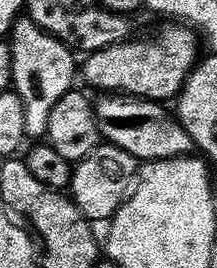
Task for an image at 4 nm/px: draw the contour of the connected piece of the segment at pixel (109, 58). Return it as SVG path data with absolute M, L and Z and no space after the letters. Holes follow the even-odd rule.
M162 22L151 36L122 40L85 53L80 76L106 94L140 96L143 100L170 102L182 91L187 76L199 63L200 37L193 28L181 22ZM170 100L170 101L166 101Z

